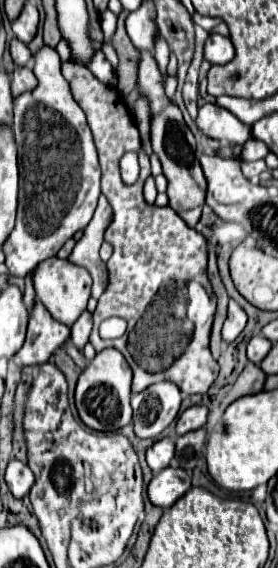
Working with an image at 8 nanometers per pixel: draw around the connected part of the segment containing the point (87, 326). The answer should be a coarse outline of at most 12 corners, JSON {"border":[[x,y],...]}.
{"border":[[85,310],[71,326],[73,344],[83,350],[91,334],[91,314]]}

